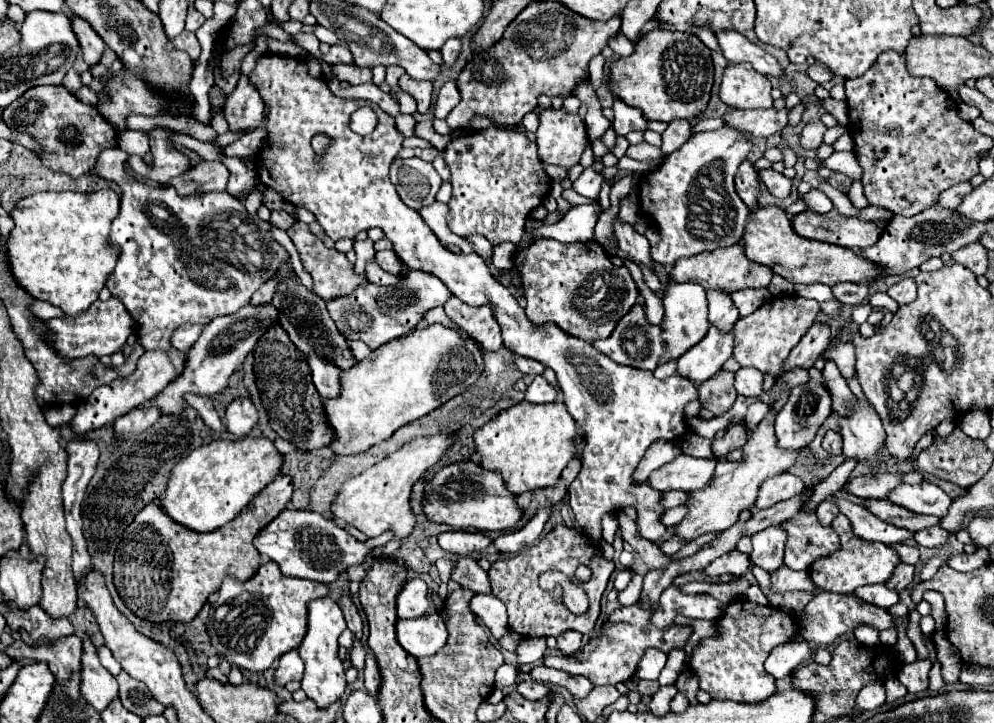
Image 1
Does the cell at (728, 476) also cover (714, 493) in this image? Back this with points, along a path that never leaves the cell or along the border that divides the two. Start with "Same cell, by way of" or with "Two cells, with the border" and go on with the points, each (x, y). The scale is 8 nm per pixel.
Same cell, by way of (720, 485)

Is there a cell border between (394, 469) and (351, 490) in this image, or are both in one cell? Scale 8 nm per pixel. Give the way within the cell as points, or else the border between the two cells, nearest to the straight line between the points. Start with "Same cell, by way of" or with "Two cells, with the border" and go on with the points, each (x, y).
Same cell, by way of (364, 488), (353, 488)

